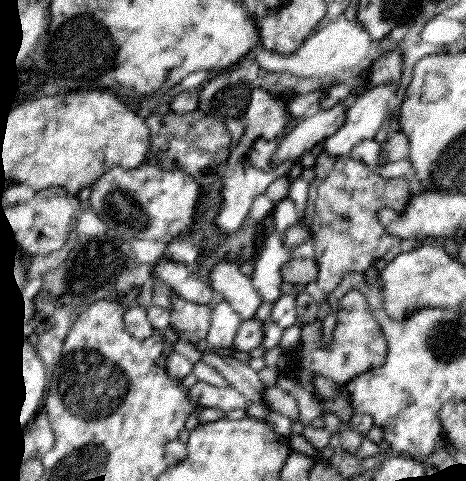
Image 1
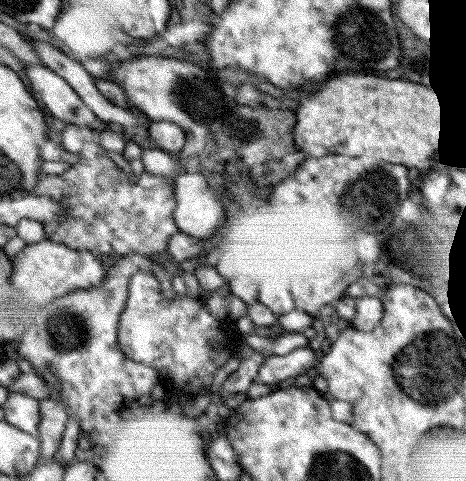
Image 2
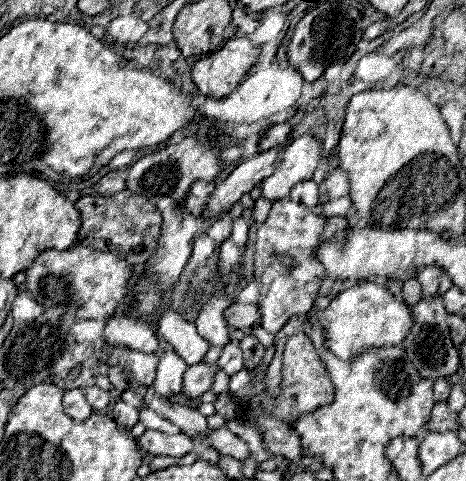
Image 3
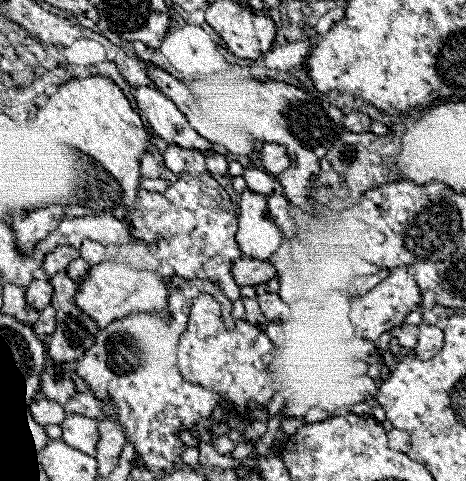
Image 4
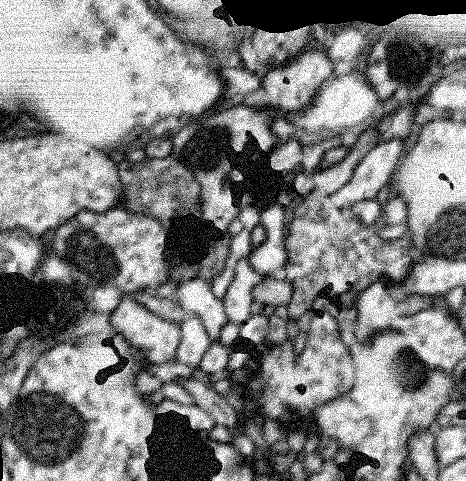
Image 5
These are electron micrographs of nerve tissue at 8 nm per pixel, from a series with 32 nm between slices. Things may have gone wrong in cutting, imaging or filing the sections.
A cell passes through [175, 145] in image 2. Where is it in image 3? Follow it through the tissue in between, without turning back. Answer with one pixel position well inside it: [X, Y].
[194, 202]

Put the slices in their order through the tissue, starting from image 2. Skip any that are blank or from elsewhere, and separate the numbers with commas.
2, 4, 5, 1, 3

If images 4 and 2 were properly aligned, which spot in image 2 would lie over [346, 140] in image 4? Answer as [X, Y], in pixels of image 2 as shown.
[242, 116]

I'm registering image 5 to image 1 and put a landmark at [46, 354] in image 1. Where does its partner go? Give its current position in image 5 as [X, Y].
[5, 395]

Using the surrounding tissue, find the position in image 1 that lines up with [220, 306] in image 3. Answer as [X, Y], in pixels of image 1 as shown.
[276, 261]

